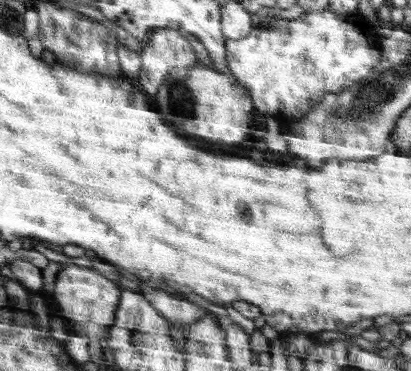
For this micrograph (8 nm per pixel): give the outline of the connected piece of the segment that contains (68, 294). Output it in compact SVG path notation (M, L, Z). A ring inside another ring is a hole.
M64 265L62 268L55 284L55 298L59 302L59 308L63 310L63 316L75 322L95 320L101 326L113 326L120 306L122 290L91 268L75 265Z

